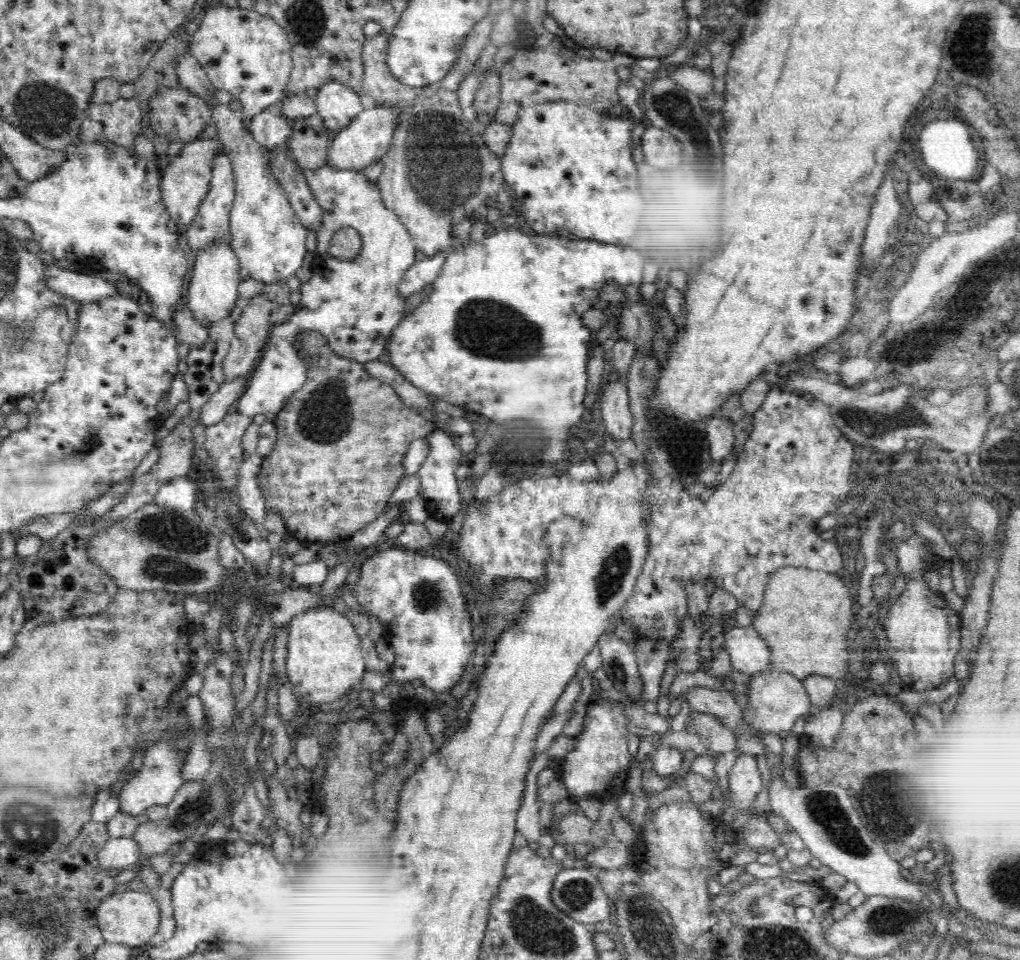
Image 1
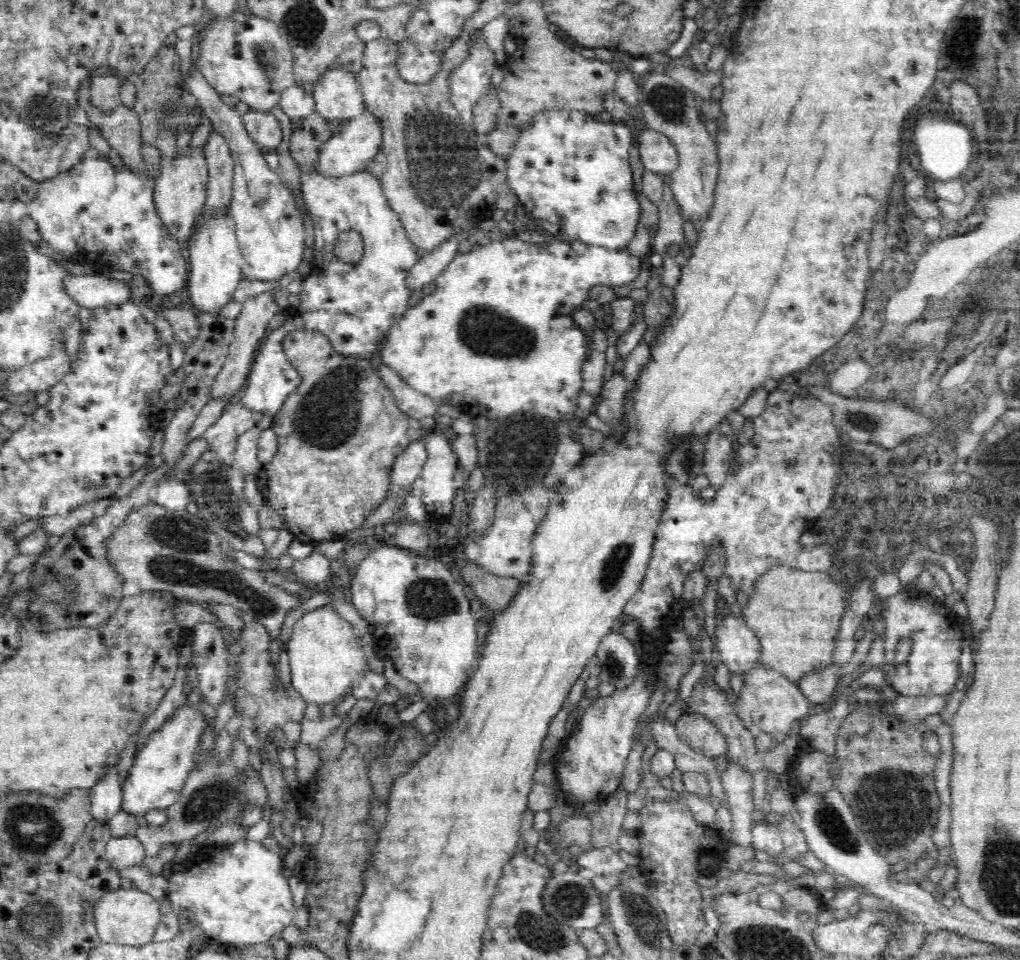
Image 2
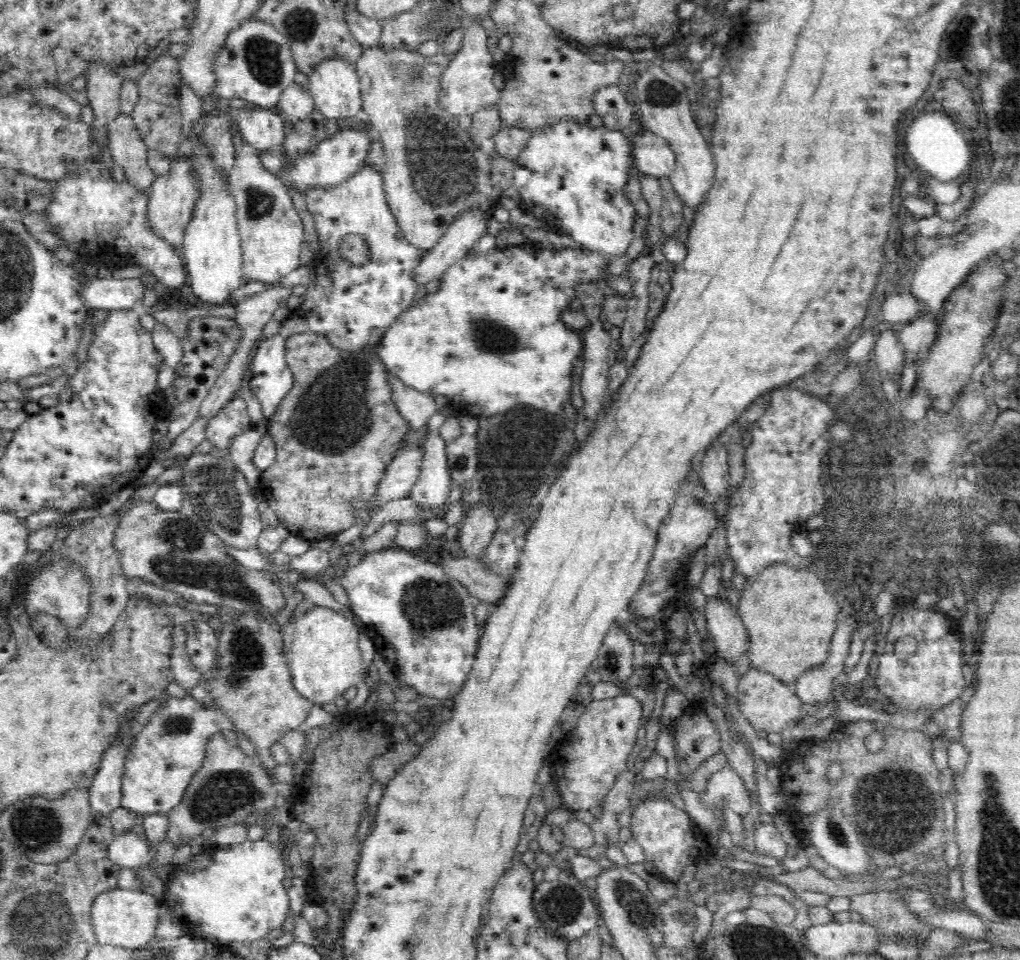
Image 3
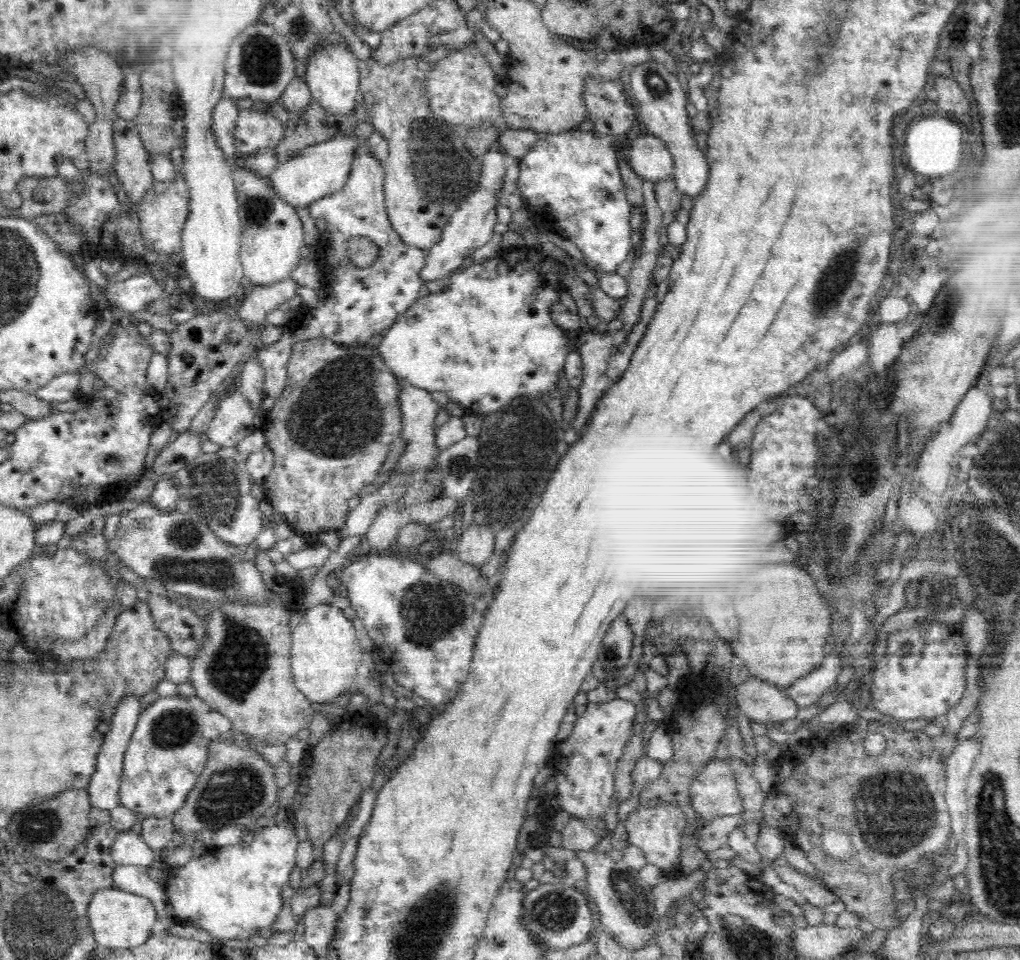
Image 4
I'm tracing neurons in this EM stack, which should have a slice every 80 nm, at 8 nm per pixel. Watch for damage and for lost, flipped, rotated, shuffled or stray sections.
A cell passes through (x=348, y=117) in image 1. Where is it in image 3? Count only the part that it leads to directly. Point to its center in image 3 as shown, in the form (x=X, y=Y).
(x=334, y=83)

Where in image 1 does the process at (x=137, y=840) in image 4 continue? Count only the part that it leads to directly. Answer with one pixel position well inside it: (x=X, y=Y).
(x=118, y=853)

